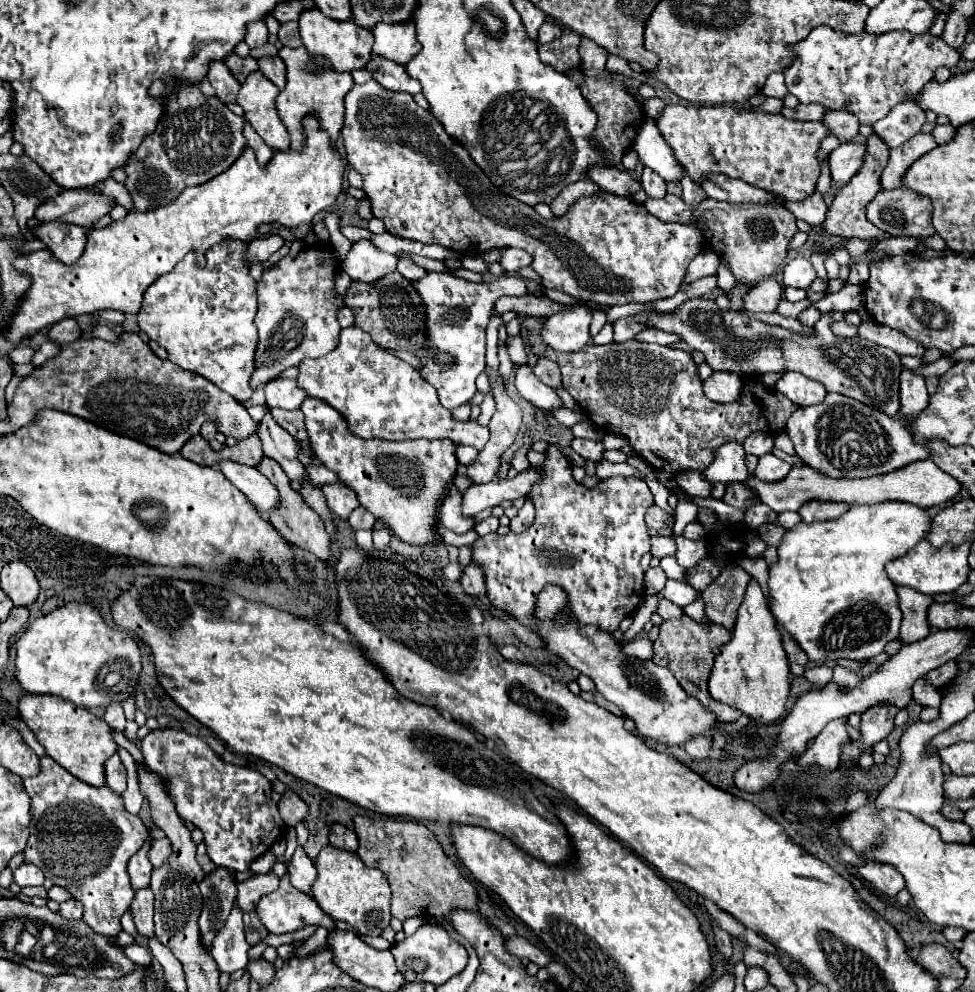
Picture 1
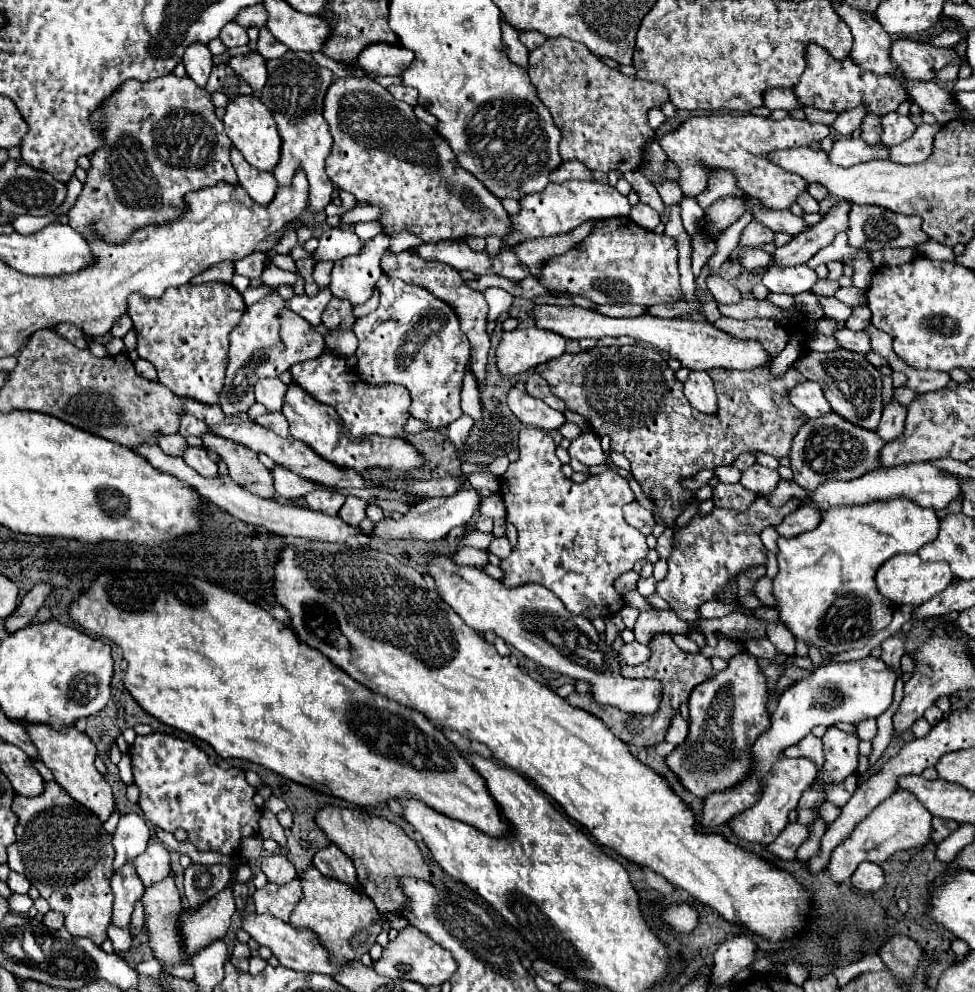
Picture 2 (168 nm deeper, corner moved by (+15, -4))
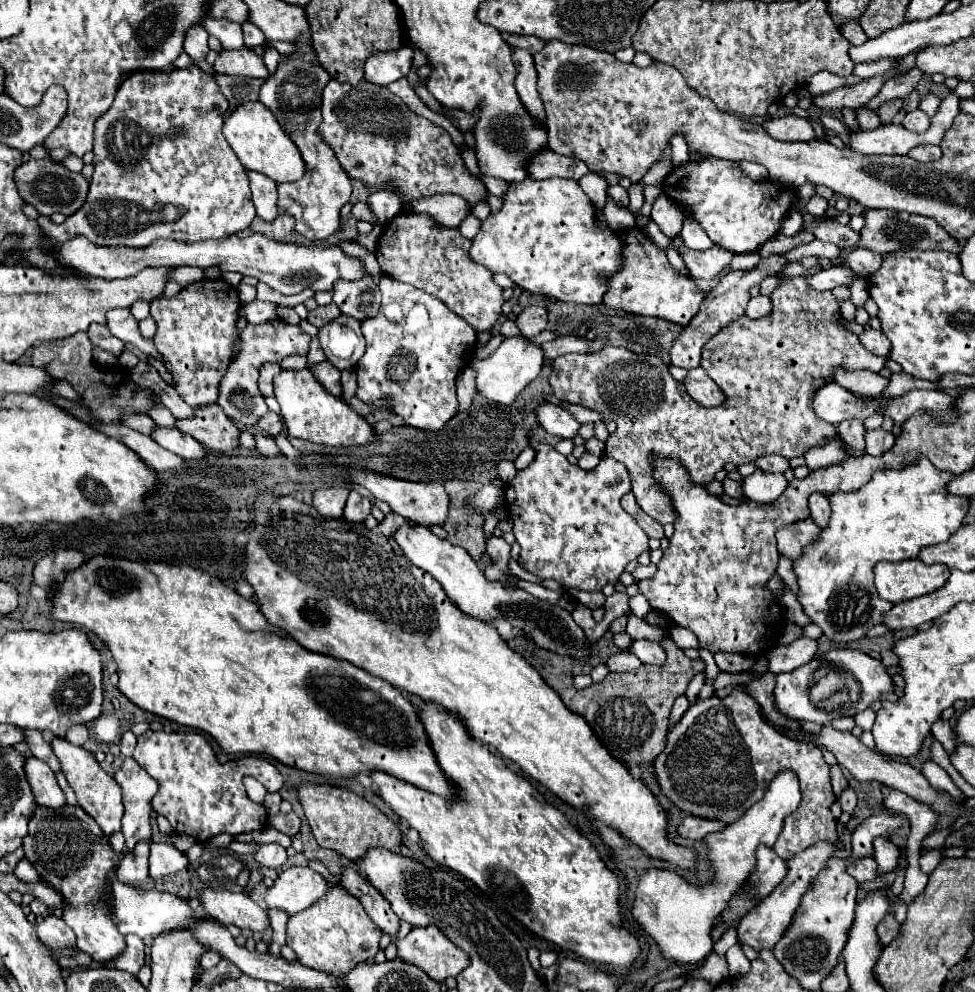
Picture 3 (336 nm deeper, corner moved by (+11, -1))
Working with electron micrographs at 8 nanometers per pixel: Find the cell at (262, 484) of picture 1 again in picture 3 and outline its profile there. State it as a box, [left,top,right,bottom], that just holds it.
[151,426,205,458]

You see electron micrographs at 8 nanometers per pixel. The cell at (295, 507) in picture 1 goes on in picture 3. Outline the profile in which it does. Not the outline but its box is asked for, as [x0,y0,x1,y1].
[175,406,239,452]

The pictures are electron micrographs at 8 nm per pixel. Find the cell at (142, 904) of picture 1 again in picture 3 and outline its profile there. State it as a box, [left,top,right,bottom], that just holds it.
[117,840,151,884]

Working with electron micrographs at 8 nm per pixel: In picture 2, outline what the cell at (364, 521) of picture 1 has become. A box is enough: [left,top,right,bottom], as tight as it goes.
[339,497,367,525]

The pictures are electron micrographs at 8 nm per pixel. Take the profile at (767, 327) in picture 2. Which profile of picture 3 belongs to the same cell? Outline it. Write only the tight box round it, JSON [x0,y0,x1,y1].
[551,276,885,524]

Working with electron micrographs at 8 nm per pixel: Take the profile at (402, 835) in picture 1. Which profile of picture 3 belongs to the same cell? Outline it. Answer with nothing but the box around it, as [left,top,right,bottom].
[297,782,401,862]

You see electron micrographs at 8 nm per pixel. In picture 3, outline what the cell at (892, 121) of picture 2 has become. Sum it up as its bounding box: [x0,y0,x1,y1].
[903,110,929,132]

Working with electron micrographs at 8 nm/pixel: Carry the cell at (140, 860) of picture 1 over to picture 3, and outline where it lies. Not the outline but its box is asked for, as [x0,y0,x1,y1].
[113,758,159,850]

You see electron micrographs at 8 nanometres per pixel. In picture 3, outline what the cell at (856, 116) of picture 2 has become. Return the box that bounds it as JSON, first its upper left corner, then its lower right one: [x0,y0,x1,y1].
[869,68,923,110]

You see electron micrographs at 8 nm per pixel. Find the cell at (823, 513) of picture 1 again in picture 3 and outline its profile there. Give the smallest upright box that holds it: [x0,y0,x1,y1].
[777,518,821,560]

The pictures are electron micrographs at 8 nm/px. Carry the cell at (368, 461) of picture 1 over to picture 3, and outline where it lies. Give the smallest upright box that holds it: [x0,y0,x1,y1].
[273,368,375,446]

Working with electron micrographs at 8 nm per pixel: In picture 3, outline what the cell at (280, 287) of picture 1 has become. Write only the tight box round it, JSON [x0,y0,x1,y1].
[219,322,309,426]

